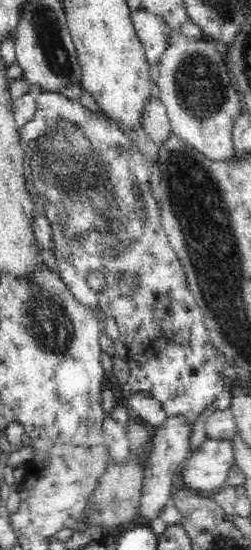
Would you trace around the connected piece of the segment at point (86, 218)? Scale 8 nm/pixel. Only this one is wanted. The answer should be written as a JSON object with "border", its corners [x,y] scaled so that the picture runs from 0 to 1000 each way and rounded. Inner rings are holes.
{"border":[[[143,171],[147,200],[131,207],[131,215],[116,222],[96,224],[76,231],[80,253],[100,278],[96,315],[104,320],[108,338],[127,351],[127,356],[147,356],[167,364],[179,378],[183,396],[203,402],[207,424],[219,438],[219,451],[211,456],[223,476],[239,485],[239,500],[251,513],[275,522],[291,538],[355,562],[378,562],[386,556],[410,564],[422,575],[454,575],[466,584],[470,596],[482,607],[482,620],[494,624],[506,636],[502,656],[518,665],[518,687],[510,698],[518,713],[578,711],[602,716],[610,724],[649,733],[649,744],[677,760],[713,760],[733,767],[737,775],[765,778],[785,767],[785,760],[801,755],[825,740],[841,738],[853,724],[888,709],[892,696],[876,684],[873,669],[884,662],[912,660],[900,647],[841,622],[837,611],[825,604],[825,595],[805,576],[797,556],[769,542],[761,529],[745,524],[737,496],[721,484],[713,471],[697,465],[697,458],[673,449],[661,436],[661,425],[649,418],[649,405],[637,396],[637,378],[625,362],[610,358],[602,344],[594,345],[594,322],[602,320],[602,302],[586,289],[562,284],[546,273],[538,258],[526,256],[526,247],[458,233],[442,220],[426,220],[426,213],[410,213],[402,205],[363,205],[323,187],[299,187],[275,182],[247,171]],[[450,491],[542,491],[558,495],[566,509],[566,525],[558,529],[498,527],[498,518],[454,513],[446,509]],[[363,500],[394,500],[394,505],[418,504],[426,518],[371,524],[359,520],[355,504]]]}

